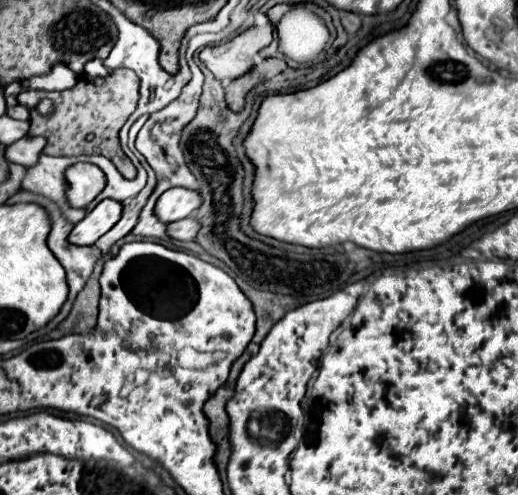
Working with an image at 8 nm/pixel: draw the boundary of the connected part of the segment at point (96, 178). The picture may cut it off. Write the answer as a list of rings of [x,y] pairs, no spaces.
[[[76,163],[66,171],[66,197],[76,209],[86,209],[104,189],[104,173],[92,163]]]

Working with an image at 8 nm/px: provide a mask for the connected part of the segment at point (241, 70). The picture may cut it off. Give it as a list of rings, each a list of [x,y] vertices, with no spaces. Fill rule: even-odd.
[[[268,23],[262,29],[246,29],[244,33],[236,35],[234,39],[216,45],[216,47],[206,47],[200,53],[202,63],[214,73],[218,81],[224,85],[246,75],[254,67],[254,59],[258,51],[268,47],[272,41],[272,25]]]

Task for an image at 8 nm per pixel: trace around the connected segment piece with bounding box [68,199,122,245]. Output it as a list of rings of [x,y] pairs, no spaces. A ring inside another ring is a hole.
[[[104,199],[74,225],[68,241],[74,245],[92,245],[120,221],[120,215],[122,205],[114,199]]]

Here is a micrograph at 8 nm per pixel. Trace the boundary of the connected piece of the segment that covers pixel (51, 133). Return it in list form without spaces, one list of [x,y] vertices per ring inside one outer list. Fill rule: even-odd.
[[[116,69],[104,79],[86,81],[86,77],[84,77],[72,89],[66,89],[66,91],[24,91],[24,93],[20,93],[18,103],[32,109],[28,135],[32,135],[32,137],[42,135],[48,139],[48,145],[44,149],[46,155],[98,153],[98,155],[108,157],[126,179],[134,179],[136,167],[120,149],[118,131],[126,123],[126,119],[136,111],[136,105],[140,99],[140,93],[138,93],[140,81],[138,79],[140,77],[136,77],[136,73],[132,73],[132,69]],[[42,99],[54,101],[54,111],[48,117],[38,113],[38,109],[36,109]],[[86,133],[94,133],[90,149],[88,149]]]

